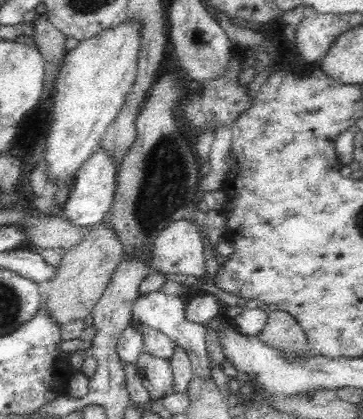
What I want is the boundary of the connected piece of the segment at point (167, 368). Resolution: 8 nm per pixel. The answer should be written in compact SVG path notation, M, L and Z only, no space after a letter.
M142 353L137 359L136 367L143 385L153 399L160 399L171 393L175 382L169 360Z

